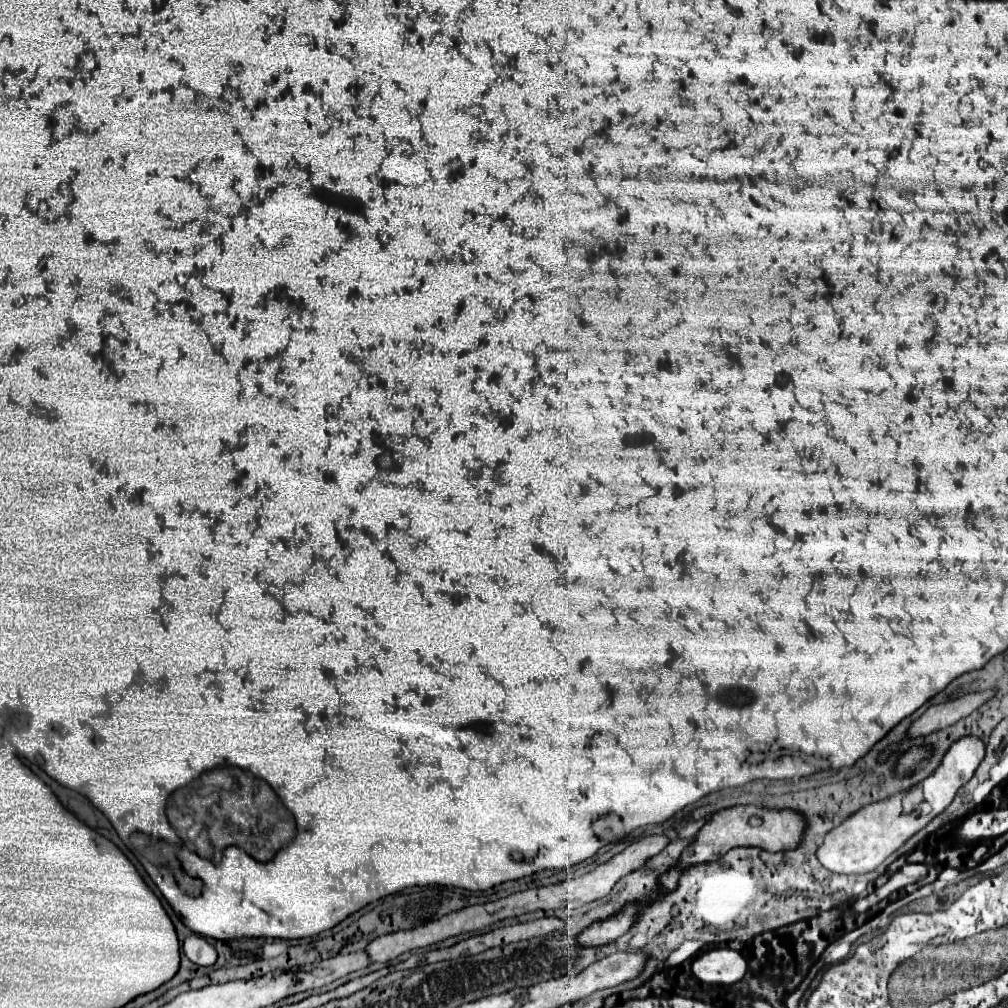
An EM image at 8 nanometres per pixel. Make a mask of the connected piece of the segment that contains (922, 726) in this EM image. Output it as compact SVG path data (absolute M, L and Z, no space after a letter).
M983 691L983 693L967 693L961 695L957 699L939 703L939 705L931 705L913 725L911 725L911 737L917 735L927 735L931 731L949 727L953 723L957 723L959 719L971 715L979 705L983 705L989 697L993 695L993 691Z

